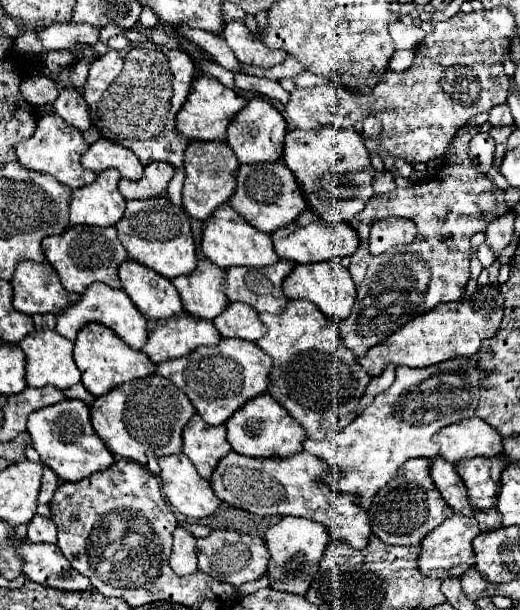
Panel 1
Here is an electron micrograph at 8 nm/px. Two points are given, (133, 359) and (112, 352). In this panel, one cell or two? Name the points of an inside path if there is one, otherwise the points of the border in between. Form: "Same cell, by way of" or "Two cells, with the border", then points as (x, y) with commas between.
Same cell, by way of (123, 357)

